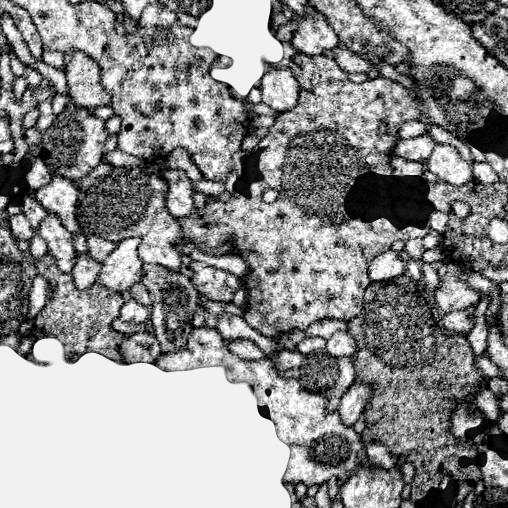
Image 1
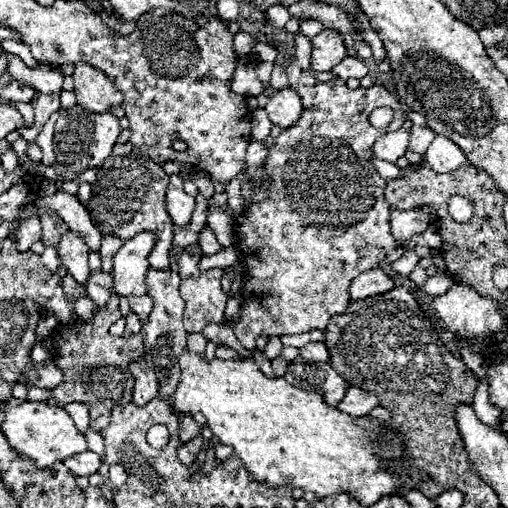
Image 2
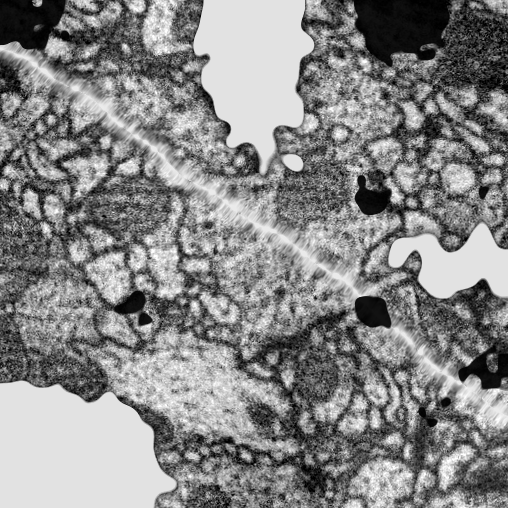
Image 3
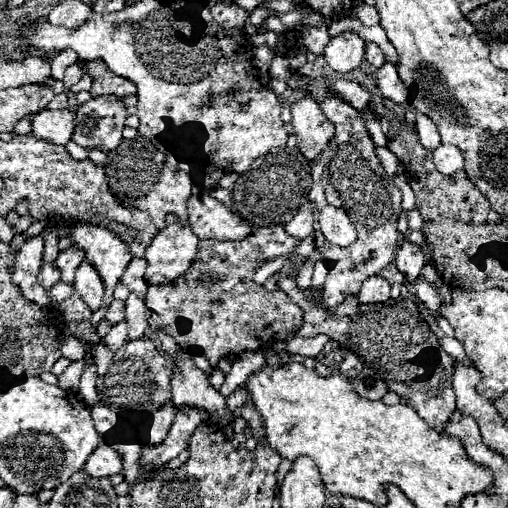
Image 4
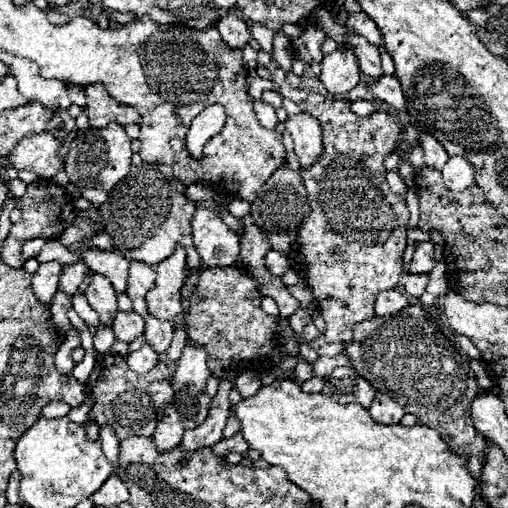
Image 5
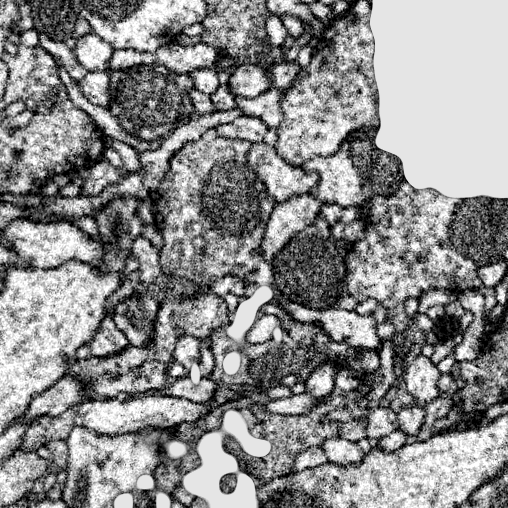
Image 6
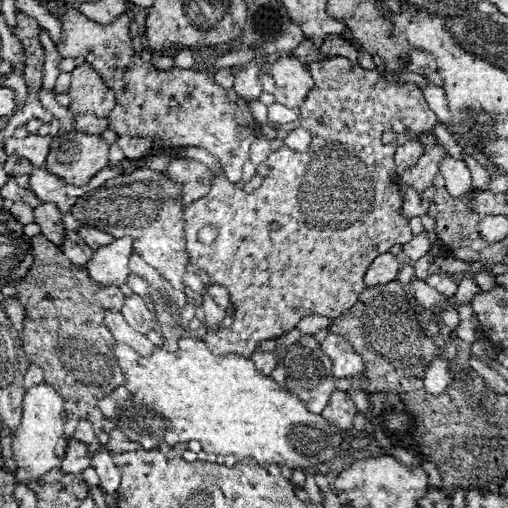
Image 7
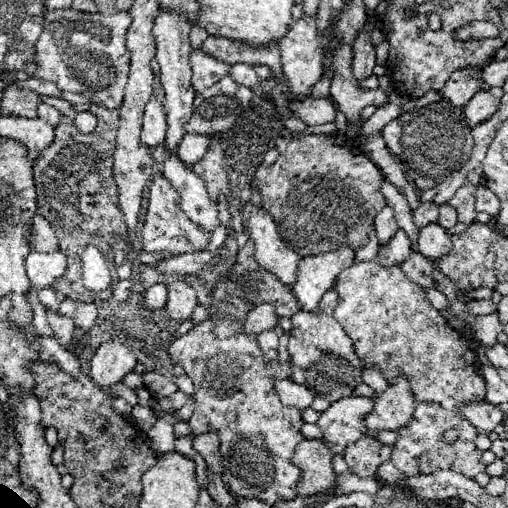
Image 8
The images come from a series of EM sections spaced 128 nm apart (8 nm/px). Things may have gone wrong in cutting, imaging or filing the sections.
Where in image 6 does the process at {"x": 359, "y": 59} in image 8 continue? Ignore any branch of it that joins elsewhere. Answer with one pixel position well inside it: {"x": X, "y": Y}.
{"x": 102, "y": 174}

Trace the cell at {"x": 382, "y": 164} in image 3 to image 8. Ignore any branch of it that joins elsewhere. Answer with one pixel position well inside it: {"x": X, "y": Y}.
{"x": 42, "y": 269}

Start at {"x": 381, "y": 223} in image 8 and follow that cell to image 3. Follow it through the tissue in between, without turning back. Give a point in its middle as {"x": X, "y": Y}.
{"x": 101, "y": 240}

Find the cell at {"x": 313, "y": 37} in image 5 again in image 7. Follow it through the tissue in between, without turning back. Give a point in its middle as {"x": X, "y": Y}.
{"x": 306, "y": 243}

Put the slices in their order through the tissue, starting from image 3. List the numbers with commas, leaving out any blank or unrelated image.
3, 7, 1, 2, 5, 4, 6, 8

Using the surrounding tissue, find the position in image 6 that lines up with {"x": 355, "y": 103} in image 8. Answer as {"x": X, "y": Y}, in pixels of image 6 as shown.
{"x": 118, "y": 190}

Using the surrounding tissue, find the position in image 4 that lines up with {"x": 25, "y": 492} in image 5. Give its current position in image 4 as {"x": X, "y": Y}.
{"x": 5, "y": 457}

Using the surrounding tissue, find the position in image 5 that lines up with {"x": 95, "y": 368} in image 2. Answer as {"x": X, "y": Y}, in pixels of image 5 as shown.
{"x": 114, "y": 392}

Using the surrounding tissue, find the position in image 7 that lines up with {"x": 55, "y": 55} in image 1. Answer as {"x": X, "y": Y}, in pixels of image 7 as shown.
{"x": 61, "y": 63}

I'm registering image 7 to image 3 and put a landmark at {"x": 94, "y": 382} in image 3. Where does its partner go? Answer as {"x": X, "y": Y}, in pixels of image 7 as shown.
{"x": 94, "y": 367}

